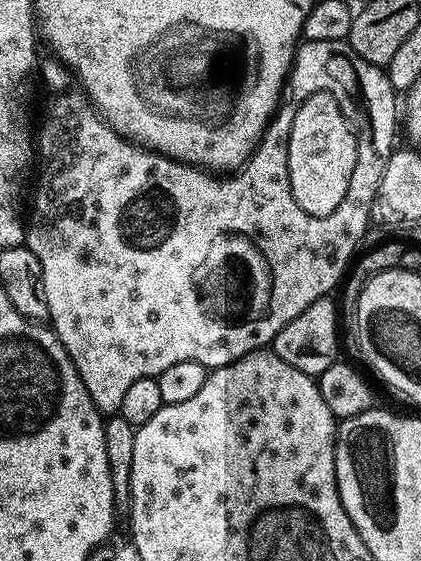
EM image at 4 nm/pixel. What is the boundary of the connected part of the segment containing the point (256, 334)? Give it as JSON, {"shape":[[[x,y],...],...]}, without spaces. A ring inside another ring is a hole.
{"shape":[[[312,40],[303,42],[301,46],[297,48],[302,55],[302,63],[316,63],[316,61],[318,61],[318,63],[320,63],[320,61],[324,63],[324,59],[326,59],[326,55],[328,55],[328,49],[332,49],[332,59],[336,59],[336,61],[348,59],[352,53],[352,61],[348,63],[350,71],[356,71],[356,69],[360,67],[362,83],[378,83],[378,99],[382,99],[382,105],[346,105],[346,107],[344,107],[344,103],[342,103],[338,97],[334,97],[334,91],[332,91],[332,89],[330,89],[330,91],[324,91],[324,97],[316,97],[314,101],[310,101],[308,105],[304,105],[304,109],[302,109],[302,113],[300,113],[300,117],[298,117],[296,129],[294,129],[294,153],[292,153],[294,159],[290,159],[290,163],[286,165],[286,175],[284,175],[284,167],[282,167],[282,165],[262,167],[262,165],[264,165],[264,151],[262,151],[260,157],[255,157],[255,155],[251,154],[249,158],[247,158],[247,163],[243,165],[242,172],[240,172],[239,175],[234,175],[231,179],[213,179],[208,172],[201,171],[198,167],[189,167],[188,164],[182,163],[186,161],[179,161],[177,158],[163,155],[153,149],[147,149],[147,151],[145,151],[145,149],[142,148],[145,146],[139,145],[137,142],[119,135],[113,126],[106,127],[107,120],[99,117],[89,98],[83,97],[81,94],[79,94],[80,96],[62,95],[51,105],[50,111],[54,115],[48,116],[47,119],[43,121],[42,128],[40,128],[39,131],[37,128],[36,131],[38,188],[34,191],[34,208],[32,208],[31,211],[29,208],[28,211],[25,246],[29,247],[32,253],[36,253],[36,257],[40,261],[40,269],[42,270],[42,296],[46,298],[46,304],[50,310],[49,322],[52,324],[52,330],[64,345],[66,352],[69,353],[70,359],[74,362],[76,369],[80,373],[80,381],[84,381],[84,389],[88,389],[92,401],[96,404],[98,410],[102,412],[103,416],[109,417],[121,412],[124,393],[128,393],[128,388],[131,387],[135,381],[155,378],[161,371],[168,369],[168,365],[176,365],[176,361],[200,361],[200,365],[204,365],[207,369],[213,369],[223,367],[229,363],[235,363],[236,360],[243,359],[246,355],[251,355],[253,351],[269,348],[271,344],[273,344],[275,337],[280,333],[280,329],[284,329],[284,325],[288,325],[293,319],[300,317],[300,313],[304,313],[304,309],[308,309],[308,305],[312,305],[312,301],[327,298],[327,296],[331,294],[330,290],[332,290],[334,286],[337,288],[339,284],[343,282],[344,276],[347,274],[348,268],[351,266],[352,260],[359,250],[359,248],[357,249],[358,242],[365,237],[366,226],[372,223],[374,198],[378,195],[378,186],[382,180],[386,163],[390,160],[391,154],[396,147],[396,144],[394,144],[394,130],[398,127],[398,107],[400,111],[400,103],[394,100],[394,98],[396,98],[396,92],[390,84],[389,74],[387,74],[383,68],[372,65],[368,61],[360,58],[358,54],[351,49],[349,42],[343,40]]]}

